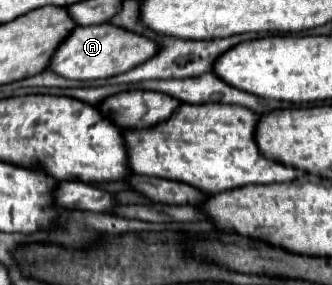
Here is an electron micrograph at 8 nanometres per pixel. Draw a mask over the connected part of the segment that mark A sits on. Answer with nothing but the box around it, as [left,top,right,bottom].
[46,24,156,80]

